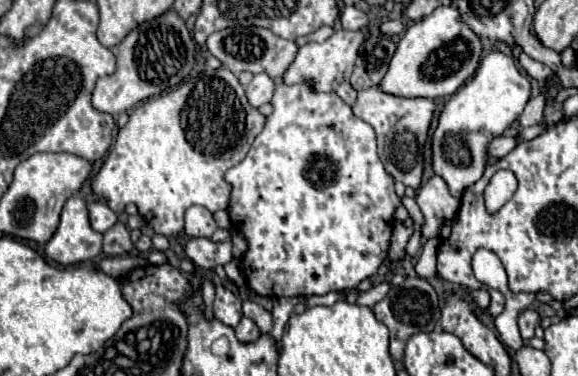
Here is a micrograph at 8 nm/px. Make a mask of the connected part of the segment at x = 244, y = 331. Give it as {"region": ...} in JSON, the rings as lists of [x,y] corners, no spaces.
{"region":[[[241,316],[241,322],[237,324],[235,334],[237,334],[239,340],[243,340],[243,342],[251,342],[251,340],[257,340],[257,336],[259,336],[261,332],[259,332],[257,324],[255,324],[251,318]]]}

